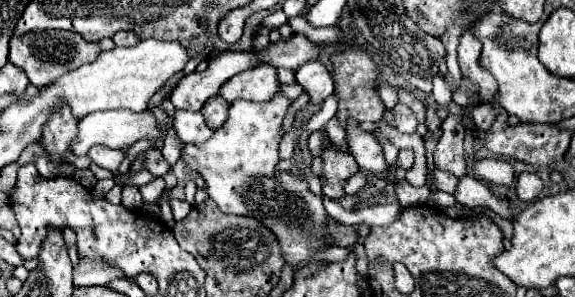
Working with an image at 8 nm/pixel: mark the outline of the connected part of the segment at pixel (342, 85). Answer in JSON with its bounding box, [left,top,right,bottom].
[330,44,386,128]

